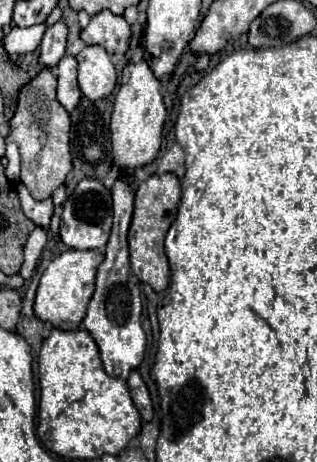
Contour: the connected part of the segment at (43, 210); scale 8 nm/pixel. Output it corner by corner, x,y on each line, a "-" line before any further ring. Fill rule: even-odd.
18,183
18,197
20,197
20,203
22,203
24,215
26,215
28,219
32,219
36,225
42,225
44,229
48,229
50,217
52,217
52,213
54,213
52,199
36,201
22,183

